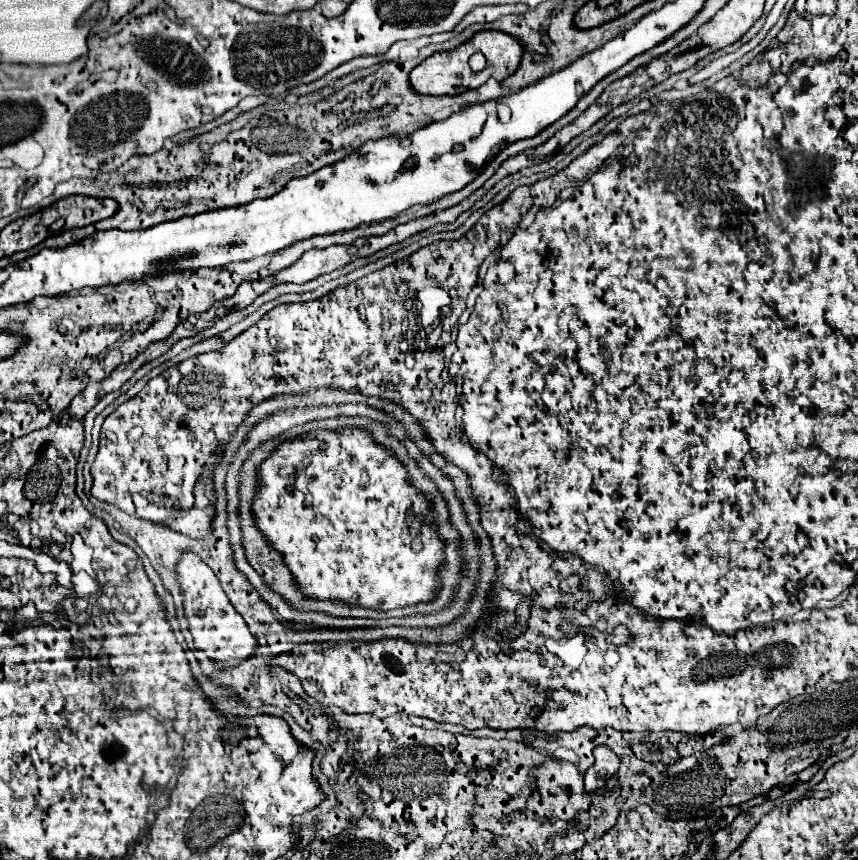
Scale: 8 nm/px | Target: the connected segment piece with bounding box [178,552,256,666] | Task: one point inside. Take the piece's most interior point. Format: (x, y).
(217, 628)

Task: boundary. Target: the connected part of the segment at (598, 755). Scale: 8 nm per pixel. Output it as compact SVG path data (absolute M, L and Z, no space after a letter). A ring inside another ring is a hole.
M594 748L596 762L584 774L584 788L588 794L596 794L606 786L606 780L616 774L620 758L610 752L610 748Z

